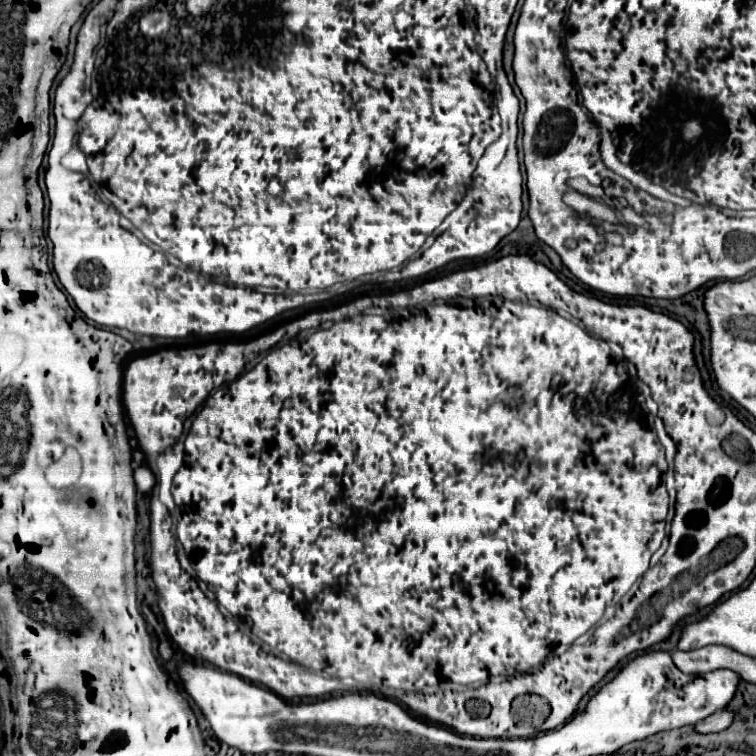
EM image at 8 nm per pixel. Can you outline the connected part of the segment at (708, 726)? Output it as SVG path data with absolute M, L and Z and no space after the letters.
M719 710L713 716L707 716L707 720L701 720L695 726L695 732L699 734L713 734L713 732L721 732L731 724L731 712L727 710Z

